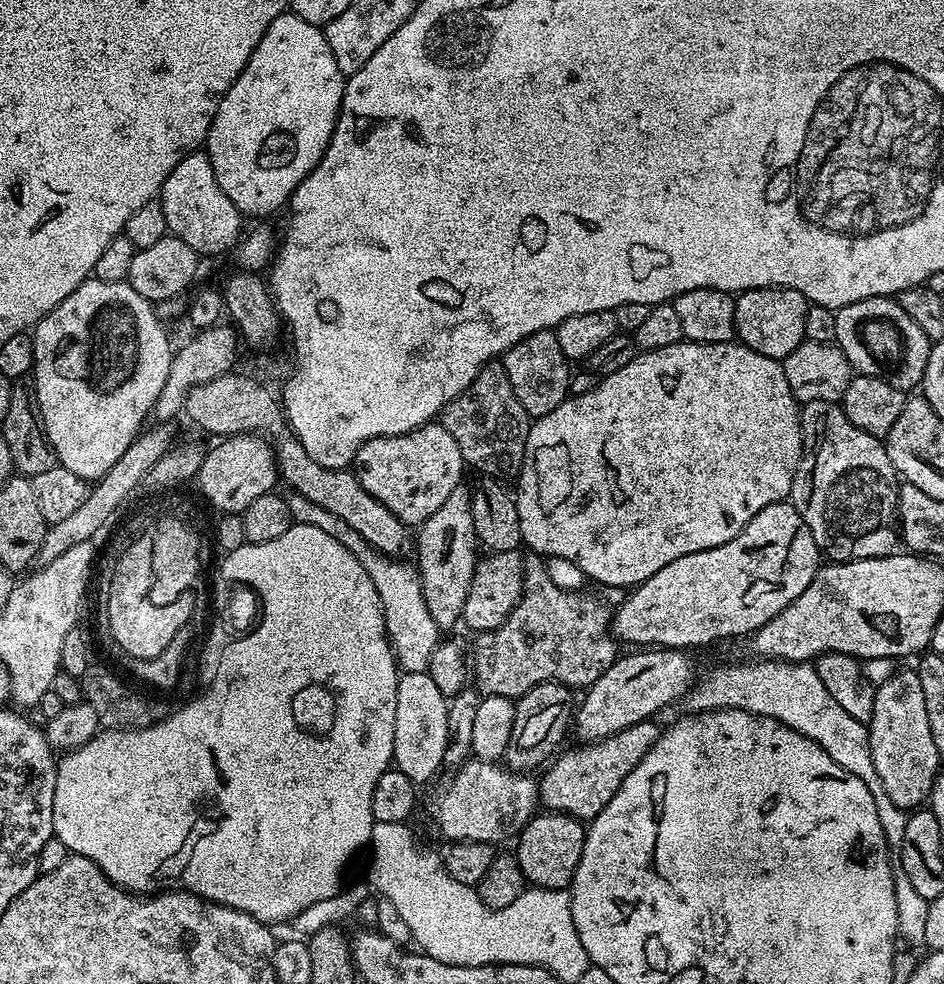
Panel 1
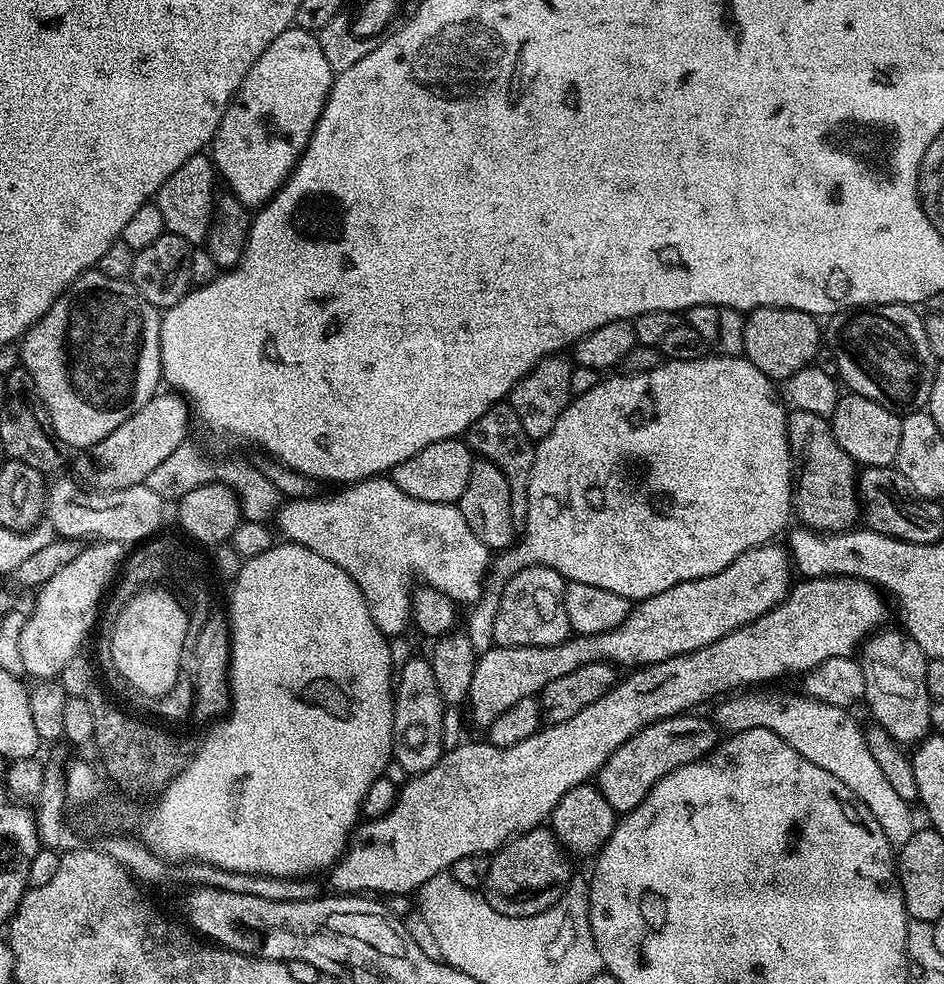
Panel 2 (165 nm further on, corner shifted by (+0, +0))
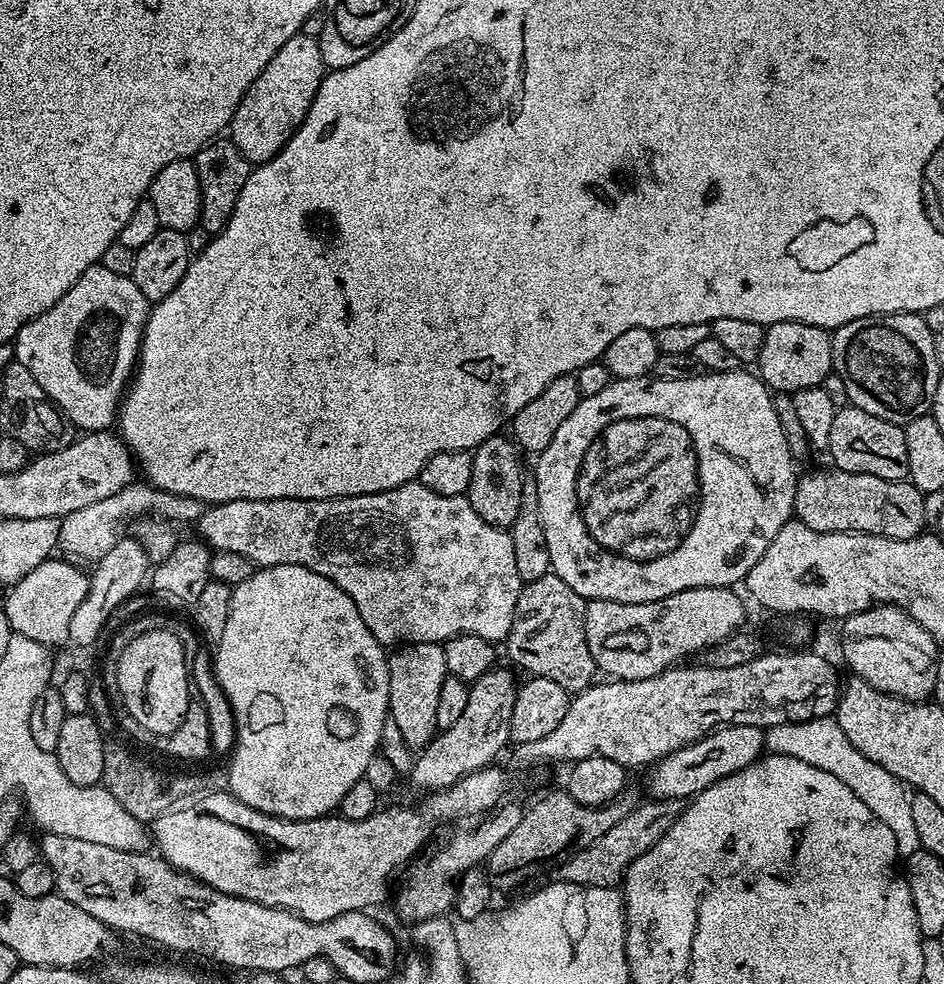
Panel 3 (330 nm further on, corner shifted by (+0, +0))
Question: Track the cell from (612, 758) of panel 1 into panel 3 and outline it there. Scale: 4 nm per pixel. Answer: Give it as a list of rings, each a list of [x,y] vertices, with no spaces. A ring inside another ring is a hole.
[[[725,724],[717,726],[701,740],[682,746],[668,756],[651,765],[648,776],[648,796],[654,800],[687,801],[714,782],[730,774],[738,774],[746,766],[765,755],[764,729],[745,724]]]

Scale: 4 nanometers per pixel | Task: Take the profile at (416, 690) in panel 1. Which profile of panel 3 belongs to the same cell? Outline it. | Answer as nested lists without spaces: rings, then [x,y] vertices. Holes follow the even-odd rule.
[[[405,644],[397,647],[388,657],[388,677],[390,694],[388,695],[388,715],[390,724],[413,750],[425,748],[437,735],[434,713],[438,710],[438,693],[442,682],[449,676],[446,664],[444,644]]]

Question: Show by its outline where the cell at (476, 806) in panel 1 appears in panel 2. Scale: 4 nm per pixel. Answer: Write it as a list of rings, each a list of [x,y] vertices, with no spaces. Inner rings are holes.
[[[813,576],[801,579],[789,591],[788,597],[781,604],[774,606],[766,614],[762,614],[762,618],[758,618],[754,622],[750,622],[746,626],[742,626],[738,630],[718,638],[718,642],[710,642],[710,646],[702,646],[693,652],[687,652],[681,656],[671,656],[657,664],[645,664],[642,668],[629,671],[625,675],[628,676],[625,680],[624,677],[617,679],[616,685],[610,691],[602,694],[602,698],[590,702],[590,706],[578,710],[578,714],[574,714],[574,718],[563,720],[557,724],[549,723],[547,726],[541,727],[540,731],[535,732],[530,738],[526,738],[526,742],[518,742],[518,746],[499,748],[493,744],[481,742],[481,744],[460,744],[457,748],[449,747],[444,755],[441,756],[440,761],[429,772],[413,775],[409,779],[412,781],[405,788],[403,785],[399,789],[396,805],[389,812],[384,816],[379,816],[376,820],[365,819],[363,822],[357,823],[352,835],[348,837],[348,846],[344,849],[343,856],[330,869],[332,884],[336,887],[333,889],[340,894],[379,894],[381,897],[404,896],[407,892],[415,893],[430,878],[447,873],[451,869],[452,864],[458,862],[458,858],[466,858],[466,854],[478,854],[479,852],[485,854],[495,853],[496,849],[503,848],[512,837],[519,836],[522,832],[529,832],[530,829],[543,825],[551,817],[554,806],[558,806],[558,802],[562,802],[562,794],[566,794],[566,790],[574,790],[574,786],[589,783],[599,773],[600,767],[606,762],[606,758],[610,758],[610,754],[614,754],[614,750],[618,750],[618,746],[622,746],[622,742],[626,742],[631,736],[638,734],[646,726],[671,716],[691,713],[693,710],[699,709],[696,707],[699,704],[706,703],[707,700],[713,699],[712,701],[715,701],[717,698],[723,697],[733,690],[747,689],[744,688],[747,684],[760,684],[763,680],[776,680],[779,676],[790,675],[791,672],[803,674],[809,672],[811,668],[818,667],[822,662],[826,662],[826,658],[852,656],[859,649],[860,645],[883,625],[880,624],[884,620],[883,599],[885,600],[885,597],[879,588],[867,584],[865,580],[855,580],[849,576]]]

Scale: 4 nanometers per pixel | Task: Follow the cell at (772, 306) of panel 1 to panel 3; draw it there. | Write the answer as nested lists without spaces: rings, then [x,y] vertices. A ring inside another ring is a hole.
[[[774,322],[765,327],[758,375],[773,393],[791,394],[798,390],[821,387],[833,370],[829,329],[802,322]]]

